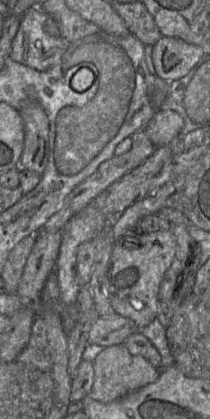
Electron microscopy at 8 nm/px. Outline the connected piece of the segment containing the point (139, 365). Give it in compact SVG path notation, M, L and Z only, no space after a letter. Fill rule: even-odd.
M123 344L104 348L93 361L93 365L94 383L87 397L102 403L113 402L155 382L162 371L153 366L145 357L130 353Z

